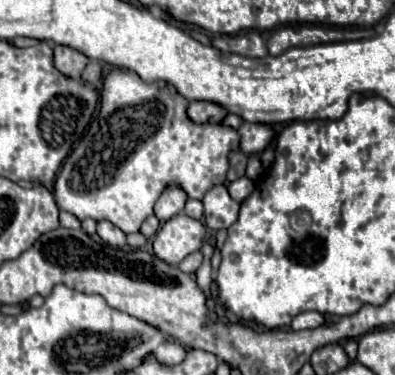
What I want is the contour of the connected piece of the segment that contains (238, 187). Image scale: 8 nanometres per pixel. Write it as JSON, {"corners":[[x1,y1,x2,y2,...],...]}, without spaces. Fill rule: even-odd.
{"corners":[[242,177,242,179,234,181,234,185,228,185,228,193,230,193,230,197,236,199,238,203,244,201,244,199,252,193,252,189,254,189,254,183,252,183,248,177]]}

